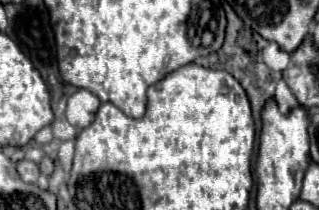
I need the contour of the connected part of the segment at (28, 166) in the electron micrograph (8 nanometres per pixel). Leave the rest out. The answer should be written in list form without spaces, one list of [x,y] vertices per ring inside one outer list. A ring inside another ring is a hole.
[[[20,160],[20,162],[16,164],[16,170],[18,170],[18,176],[20,176],[24,182],[30,182],[30,184],[34,184],[34,182],[38,180],[38,176],[40,176],[38,164],[34,164],[34,162],[30,162],[30,160]]]

